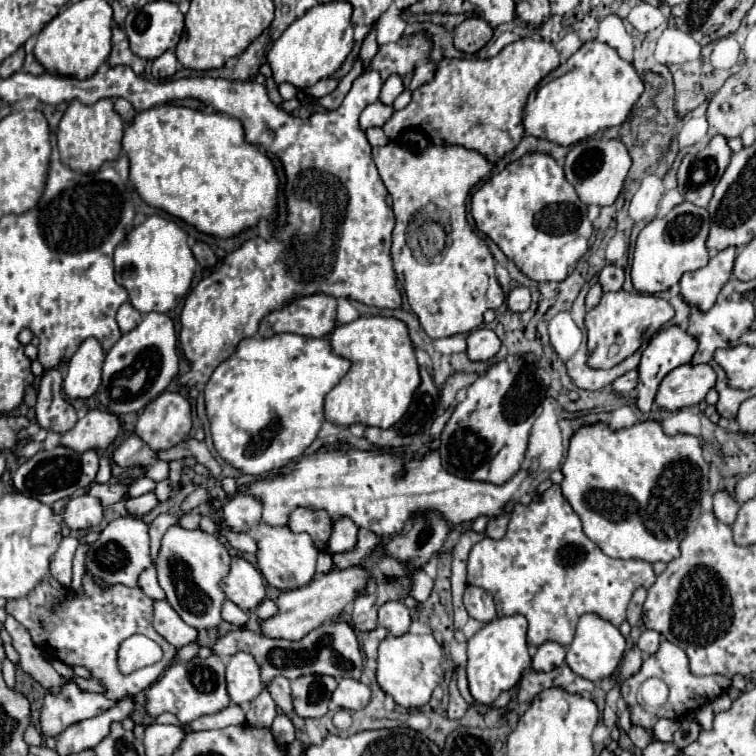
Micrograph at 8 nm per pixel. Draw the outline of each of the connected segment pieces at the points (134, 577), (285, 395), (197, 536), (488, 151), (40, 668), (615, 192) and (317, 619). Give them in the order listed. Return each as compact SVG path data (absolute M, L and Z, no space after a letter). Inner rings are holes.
M120 517L100 533L100 539L90 545L90 551L86 553L86 569L92 571L92 575L98 579L100 585L126 585L126 587L138 587L138 577L144 569L152 565L150 559L150 539L148 539L148 525L140 517Z
M278 333L272 337L246 337L236 351L216 367L206 383L206 415L218 455L246 475L266 477L300 457L316 439L324 421L324 395L348 373L350 361L336 355L326 337Z
M178 525L170 527L162 539L162 549L156 559L158 581L166 593L166 601L174 611L196 629L214 629L220 625L220 607L226 599L220 587L222 577L230 569L230 555L216 535L204 533L200 529L188 531Z
M518 39L490 59L440 61L432 81L414 89L408 107L396 111L382 129L388 139L394 139L406 127L420 127L432 143L462 145L494 163L510 153L524 137L522 113L526 99L542 77L558 65L560 53L556 47L534 39Z
M12 615L6 617L4 627L10 633L12 645L20 655L20 667L24 669L24 673L28 673L36 683L40 683L46 689L46 693L58 693L60 685L64 685L70 679L58 675L54 667L40 657L40 649L32 643L30 633Z
M590 137L590 139L576 143L570 149L570 153L564 159L564 175L566 175L566 181L574 185L582 203L604 207L604 205L612 205L616 197L620 195L630 163L632 163L630 155L618 139L604 141L600 137Z
M350 567L350 569L334 569L328 575L314 577L308 585L292 591L284 591L278 599L278 615L264 619L260 623L260 633L274 639L286 639L286 641L298 641L318 625L322 625L328 619L338 617L348 603L354 601L354 597L366 587L366 569L362 567Z

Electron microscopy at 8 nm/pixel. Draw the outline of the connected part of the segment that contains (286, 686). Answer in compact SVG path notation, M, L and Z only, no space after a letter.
M274 677L274 681L270 681L270 685L266 687L274 699L274 703L280 707L280 711L290 713L292 707L292 699L290 699L290 681L286 677Z

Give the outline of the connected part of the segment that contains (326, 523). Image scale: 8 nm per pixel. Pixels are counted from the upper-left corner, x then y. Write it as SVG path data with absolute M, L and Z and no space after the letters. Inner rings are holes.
M296 509L290 515L290 529L294 529L294 533L310 533L310 537L314 539L318 549L326 549L326 541L332 535L332 521L326 513L322 511L308 511L308 509Z

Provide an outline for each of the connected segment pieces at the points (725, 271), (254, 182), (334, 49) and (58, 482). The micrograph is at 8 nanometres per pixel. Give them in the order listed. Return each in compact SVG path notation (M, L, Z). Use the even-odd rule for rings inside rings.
M730 247L714 253L706 267L692 273L684 273L680 279L680 295L684 303L708 311L714 305L720 289L732 277L734 257L736 249Z
M158 105L152 107L148 111L142 111L134 117L132 125L124 131L124 139L122 139L122 149L126 151L128 159L130 159L130 181L134 183L138 195L152 207L166 211L172 217L178 217L182 221L186 221L188 225L196 227L198 231L206 233L206 235L214 235L218 239L228 239L234 235L240 235L242 231L246 231L248 227L254 227L260 219L276 219L278 217L278 175L276 175L276 167L274 163L268 159L268 155L264 155L258 145L250 145L244 139L244 127L240 125L238 119L230 117L230 115L222 115L222 113L200 113L200 111L192 111L188 107L176 107L176 105Z
M338 1L338 3L316 5L310 11L306 11L304 17L296 19L266 55L276 85L290 83L298 89L304 89L312 87L320 79L334 75L354 47L354 37L352 37L354 27L350 23L350 17L352 17L352 5L346 1Z
M62 445L46 451L42 449L40 453L36 453L34 457L30 457L28 461L24 461L12 481L14 481L14 487L18 493L26 495L26 497L34 497L38 501L42 501L44 505L52 505L54 501L58 499L68 499L72 497L76 491L80 489L86 489L96 473L98 473L98 455L96 451L86 451L86 453L74 453L72 449L66 449Z

